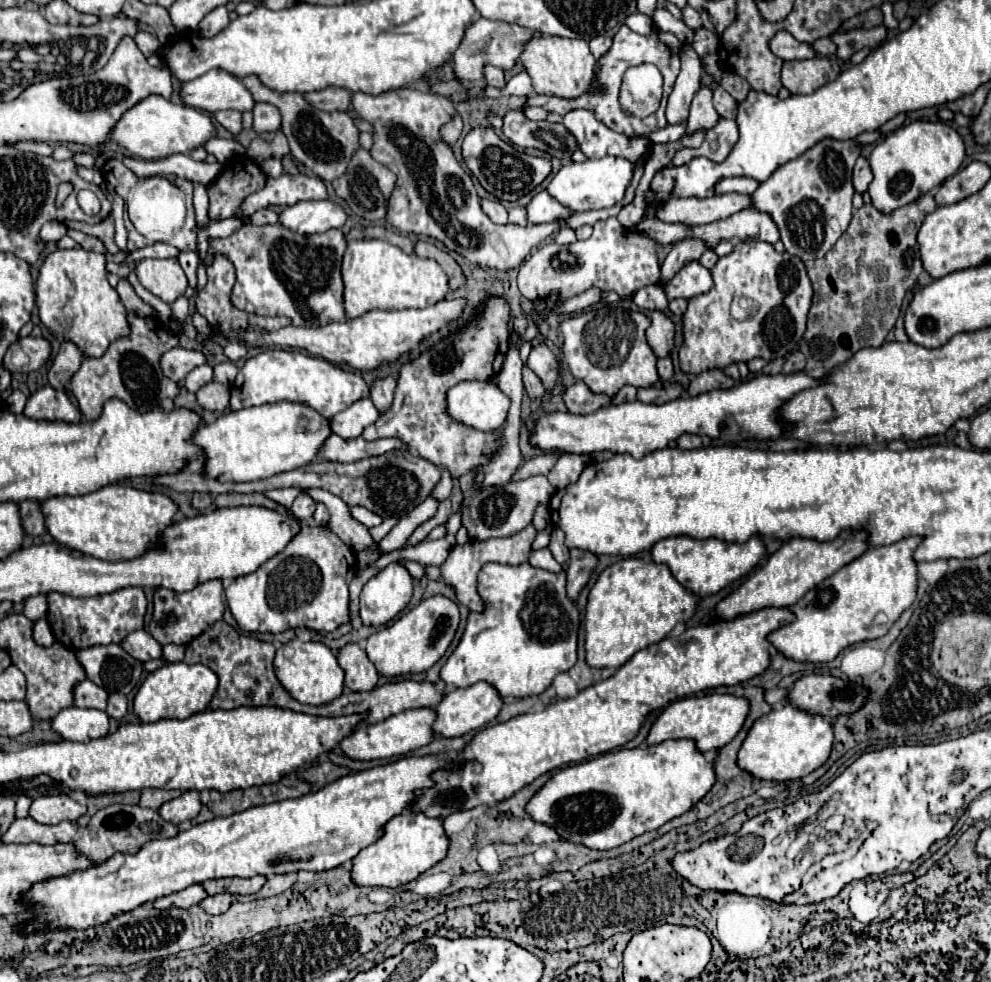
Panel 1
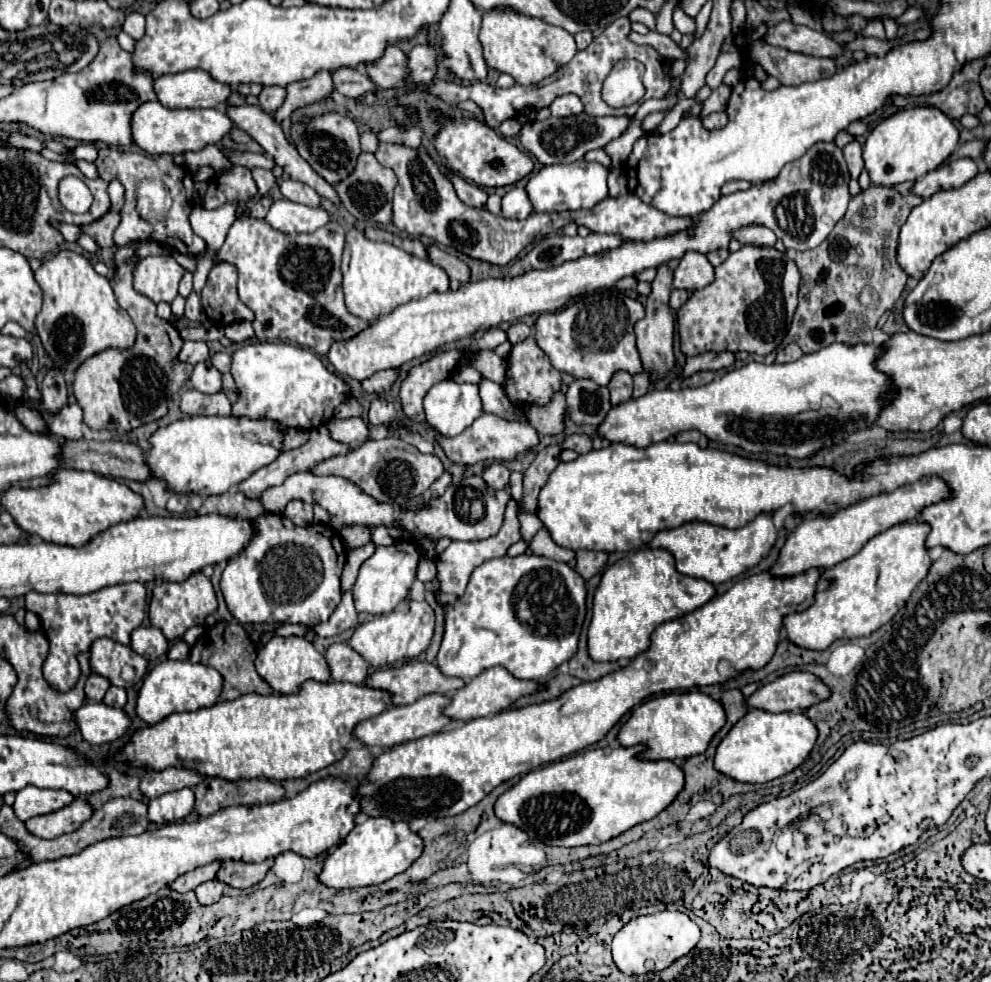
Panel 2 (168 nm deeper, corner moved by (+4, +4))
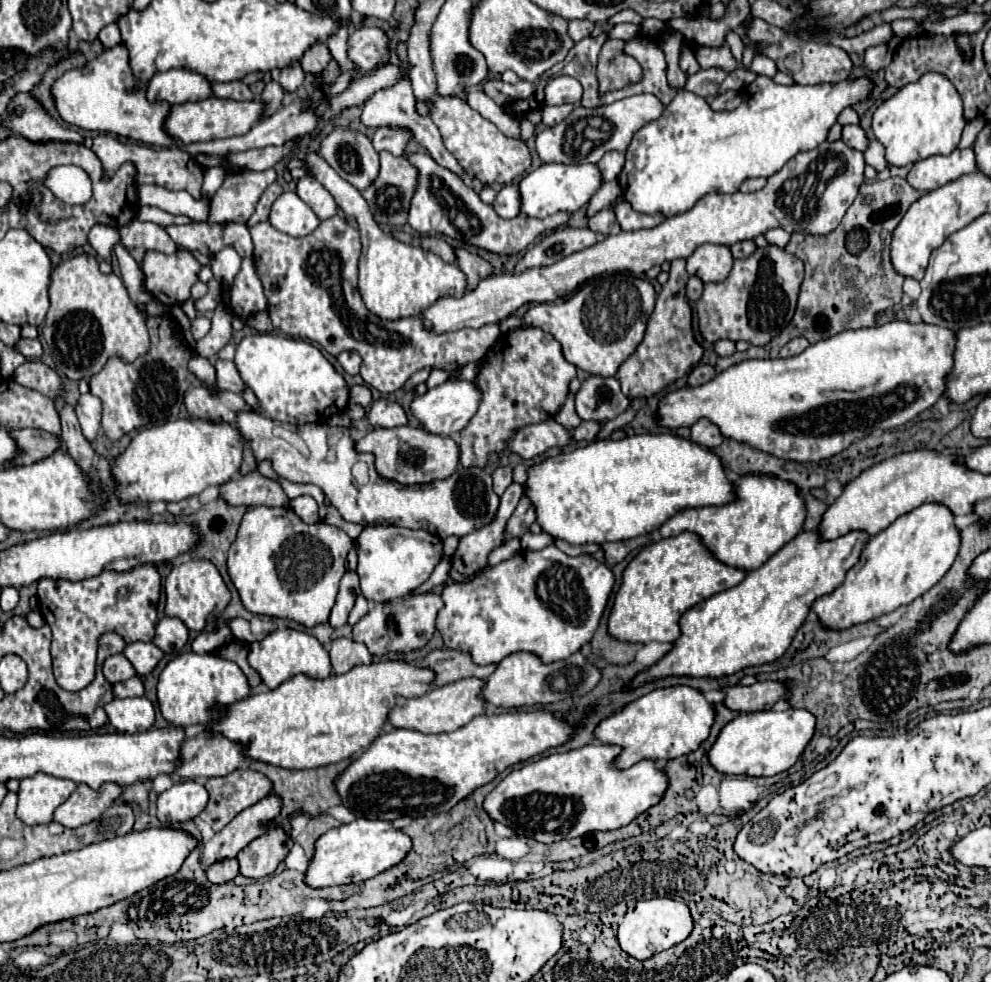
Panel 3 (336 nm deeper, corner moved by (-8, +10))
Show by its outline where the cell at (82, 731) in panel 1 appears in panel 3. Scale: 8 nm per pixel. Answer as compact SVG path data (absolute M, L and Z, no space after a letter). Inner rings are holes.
M114 698L104 706L108 722L114 730L124 734L146 732L154 724L154 706L148 698Z

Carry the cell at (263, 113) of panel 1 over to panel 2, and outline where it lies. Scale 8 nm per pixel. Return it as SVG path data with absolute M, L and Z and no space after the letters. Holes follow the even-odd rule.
M264 86L258 98L260 98L260 106L266 112L274 114L282 106L282 102L286 98L286 88L282 88L282 86Z

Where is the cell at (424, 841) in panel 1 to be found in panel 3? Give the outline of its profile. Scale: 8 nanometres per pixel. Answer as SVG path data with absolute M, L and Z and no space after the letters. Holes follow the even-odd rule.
M356 818L350 824L342 824L338 828L328 830L324 836L316 840L316 852L306 872L306 884L312 888L324 888L350 882L364 882L400 864L410 850L412 850L410 836L394 828L392 822Z

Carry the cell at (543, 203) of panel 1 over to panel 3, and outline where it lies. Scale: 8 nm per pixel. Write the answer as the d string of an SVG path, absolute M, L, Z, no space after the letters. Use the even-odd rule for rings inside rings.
M508 184L498 192L494 210L502 218L516 218L520 214L520 190L516 190L516 184Z

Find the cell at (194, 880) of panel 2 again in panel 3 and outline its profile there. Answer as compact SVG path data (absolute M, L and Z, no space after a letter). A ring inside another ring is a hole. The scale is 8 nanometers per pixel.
M270 794L260 800L252 808L238 814L228 826L224 826L212 840L202 844L202 860L204 868L212 866L212 862L220 862L224 858L236 858L236 854L250 844L254 838L266 832L264 822L270 822L280 816L280 798Z

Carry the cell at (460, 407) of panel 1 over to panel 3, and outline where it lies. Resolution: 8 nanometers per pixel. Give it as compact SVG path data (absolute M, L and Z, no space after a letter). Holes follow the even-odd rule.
M456 380L456 382L444 382L432 390L428 390L422 396L416 396L412 402L412 412L414 416L424 424L424 428L432 434L440 434L440 436L452 436L460 430L466 428L466 424L472 420L472 416L476 414L478 406L480 406L480 388L474 382L466 382L466 380Z

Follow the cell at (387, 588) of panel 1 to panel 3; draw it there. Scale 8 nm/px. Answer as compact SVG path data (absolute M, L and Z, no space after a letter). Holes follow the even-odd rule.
M366 526L356 538L358 546L358 576L362 596L372 602L390 602L394 598L404 598L418 586L422 586L442 554L442 540L426 530L408 530L400 526Z

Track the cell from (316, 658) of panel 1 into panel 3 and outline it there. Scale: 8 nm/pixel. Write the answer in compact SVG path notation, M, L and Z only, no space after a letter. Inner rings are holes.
M292 628L274 630L262 642L254 642L250 646L248 662L252 668L256 668L260 672L262 682L268 688L278 688L282 682L294 678L296 674L306 674L312 678L328 678L332 674L330 656L324 650L324 646L314 636L310 636L302 630L292 630Z

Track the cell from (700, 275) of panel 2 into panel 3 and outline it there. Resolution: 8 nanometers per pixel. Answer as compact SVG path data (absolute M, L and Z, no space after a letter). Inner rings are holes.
M702 244L688 258L688 274L698 276L702 282L722 282L732 270L732 254L728 246Z

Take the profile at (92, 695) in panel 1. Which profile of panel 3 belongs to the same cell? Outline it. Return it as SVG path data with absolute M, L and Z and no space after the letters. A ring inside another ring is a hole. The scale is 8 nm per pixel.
M124 654L110 656L110 658L104 662L104 678L106 678L110 684L124 682L124 680L132 678L134 674L136 674L136 672L134 672L132 664L124 658Z

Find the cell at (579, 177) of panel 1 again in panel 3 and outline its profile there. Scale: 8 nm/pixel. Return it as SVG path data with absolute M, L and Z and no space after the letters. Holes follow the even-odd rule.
M542 164L540 168L528 172L518 186L522 196L522 216L546 218L560 210L576 212L588 204L602 186L602 174L596 164Z

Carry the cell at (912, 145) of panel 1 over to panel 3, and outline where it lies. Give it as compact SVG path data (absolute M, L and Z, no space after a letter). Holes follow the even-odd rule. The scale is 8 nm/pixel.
M928 72L918 82L900 88L898 94L878 106L872 120L874 136L886 148L890 166L912 166L930 156L950 154L958 148L964 126L960 96L948 78L938 72Z

